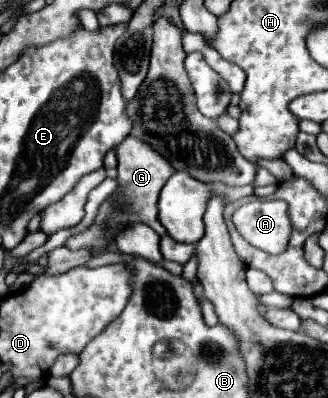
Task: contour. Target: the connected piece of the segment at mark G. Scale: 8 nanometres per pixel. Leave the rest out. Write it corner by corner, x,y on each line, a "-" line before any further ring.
125,138
117,148
117,190
109,196
115,200
105,200
99,210
95,220
91,222
91,226
87,226
83,232
73,234
65,246
69,250
89,250
91,254
103,254
107,250
107,232
117,232
123,230
131,224
147,224
151,226
159,236
165,236
165,228
157,218
157,200
159,200
159,192
165,186
165,182
171,178
171,174
175,172
175,168
171,168
171,164
167,160
163,160
163,156
159,156
153,148
147,148
147,144
141,144
141,140
135,138

